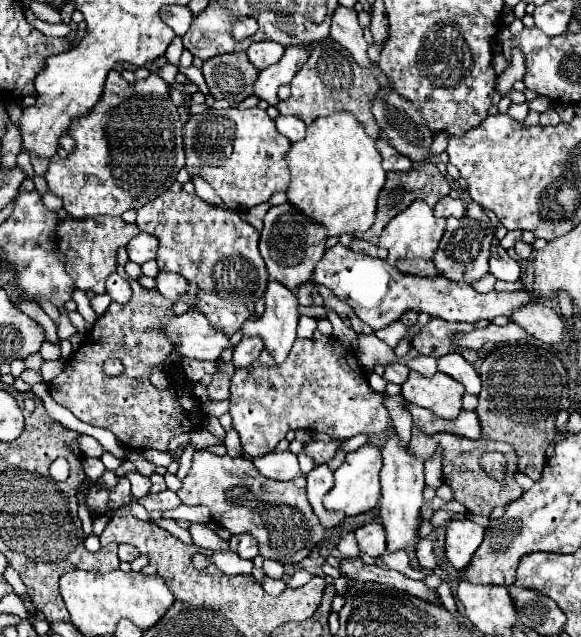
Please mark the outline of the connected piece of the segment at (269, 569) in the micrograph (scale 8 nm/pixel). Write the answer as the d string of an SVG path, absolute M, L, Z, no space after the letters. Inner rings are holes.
M264 560L264 572L270 578L282 578L284 566L280 562L274 562L274 560Z

